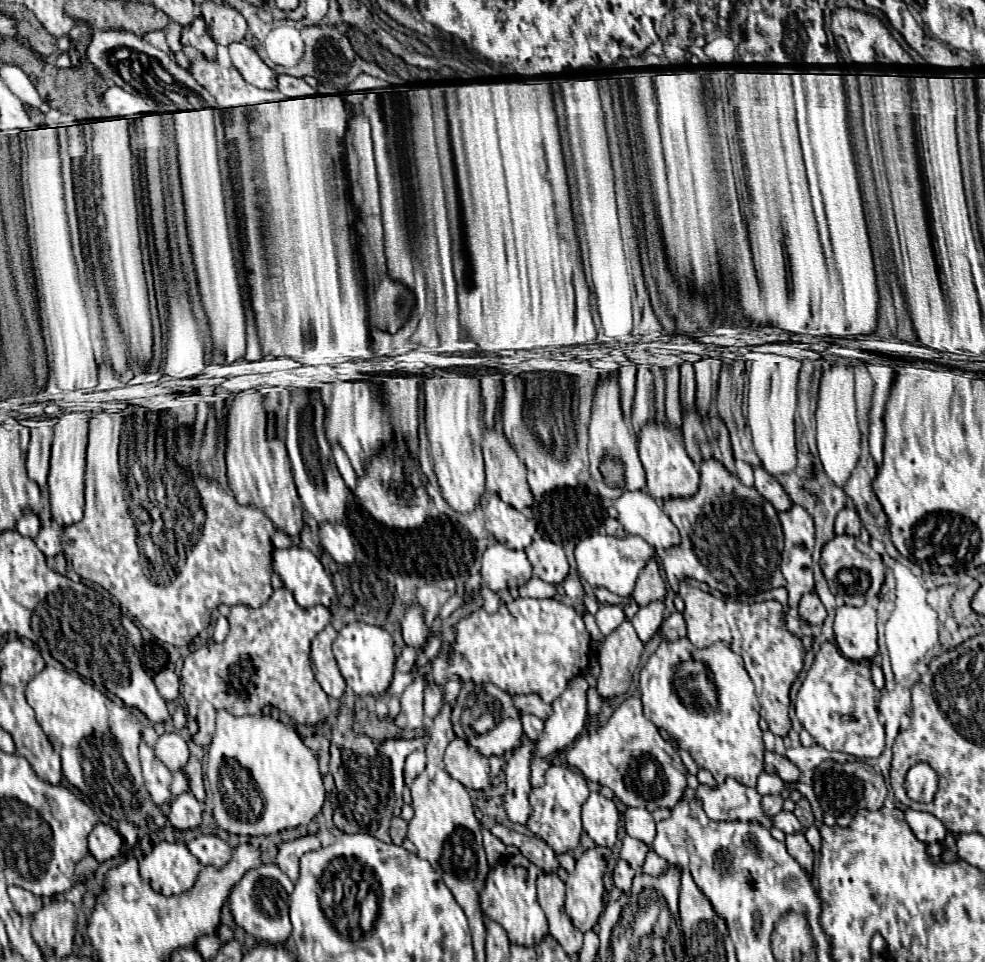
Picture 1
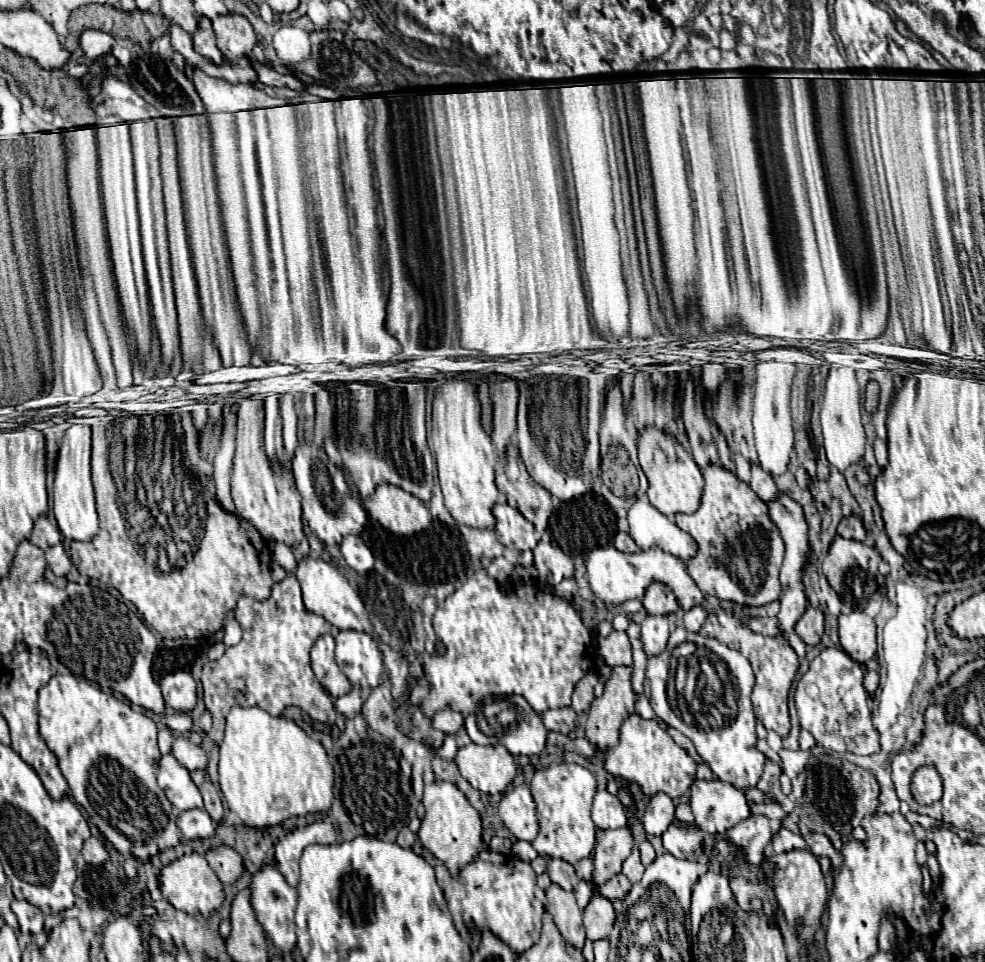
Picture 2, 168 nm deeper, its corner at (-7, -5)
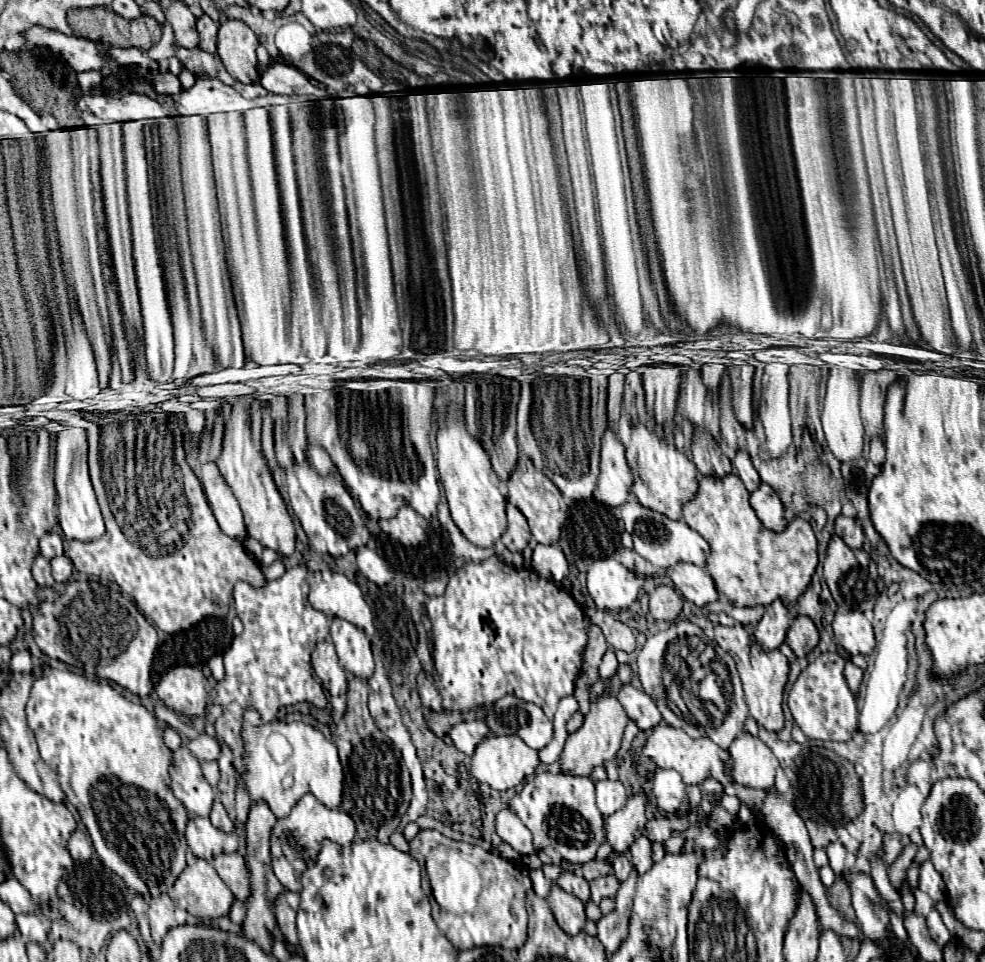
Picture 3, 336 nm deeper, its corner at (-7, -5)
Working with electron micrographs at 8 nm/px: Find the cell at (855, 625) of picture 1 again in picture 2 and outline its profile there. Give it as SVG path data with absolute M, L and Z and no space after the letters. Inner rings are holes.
M853 610L847 616L839 616L839 638L843 650L859 664L865 664L877 652L875 620L863 610Z

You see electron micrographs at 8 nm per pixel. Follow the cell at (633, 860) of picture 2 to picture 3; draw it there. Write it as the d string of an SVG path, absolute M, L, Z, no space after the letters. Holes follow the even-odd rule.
M623 854L615 856L615 860L613 860L613 874L615 874L615 878L617 878L619 882L623 882L623 880L629 878L629 872L631 872L629 860L627 860Z

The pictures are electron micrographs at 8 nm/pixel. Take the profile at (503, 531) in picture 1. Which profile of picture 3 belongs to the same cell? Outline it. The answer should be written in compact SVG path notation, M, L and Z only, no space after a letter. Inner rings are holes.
M507 504L507 532L503 534L501 542L511 550L511 552L521 552L527 548L529 544L529 526L525 516L519 512L519 508L515 508L513 504Z

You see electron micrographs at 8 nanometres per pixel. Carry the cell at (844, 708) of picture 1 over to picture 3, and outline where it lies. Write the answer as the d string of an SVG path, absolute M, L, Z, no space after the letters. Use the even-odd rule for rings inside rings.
M837 652L819 654L809 666L799 674L793 684L787 704L795 718L795 724L803 730L807 738L813 740L849 740L857 732L857 704L851 694L845 676L843 676L845 660Z

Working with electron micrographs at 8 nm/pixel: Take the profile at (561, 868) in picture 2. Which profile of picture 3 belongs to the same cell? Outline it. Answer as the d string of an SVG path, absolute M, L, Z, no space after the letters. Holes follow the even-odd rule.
M565 872L557 878L557 884L565 890L565 892L571 892L575 894L579 900L587 902L591 900L591 894L589 894L589 888L587 888L587 880L583 876L577 876L575 872Z

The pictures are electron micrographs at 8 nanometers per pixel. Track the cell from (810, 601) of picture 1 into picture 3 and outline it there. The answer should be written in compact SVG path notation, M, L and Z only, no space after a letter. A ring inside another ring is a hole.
M797 616L787 632L789 648L795 652L797 658L805 658L819 642L819 632L809 616Z

